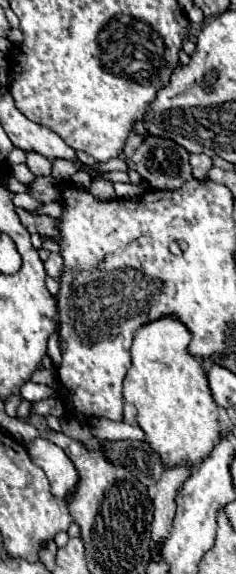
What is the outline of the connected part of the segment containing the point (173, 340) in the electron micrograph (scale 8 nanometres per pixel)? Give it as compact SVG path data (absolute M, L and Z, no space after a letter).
M160 317L146 325L142 325L132 341L130 355L132 365L124 379L124 399L130 401L138 409L138 423L146 433L146 441L154 451L160 453L166 467L186 463L186 465L198 465L204 457L210 455L216 441L220 439L220 427L218 427L218 405L210 393L208 377L202 369L202 359L194 357L188 351L188 345L192 341L192 333L178 321L176 317Z

